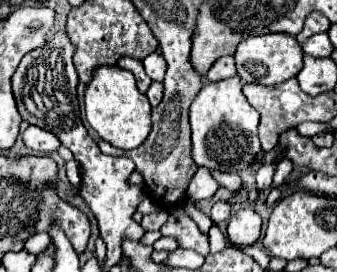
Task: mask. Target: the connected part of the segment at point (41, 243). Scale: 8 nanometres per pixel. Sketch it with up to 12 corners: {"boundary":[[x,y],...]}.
{"boundary":[[35,233],[24,248],[37,256],[52,245],[47,233]]}

